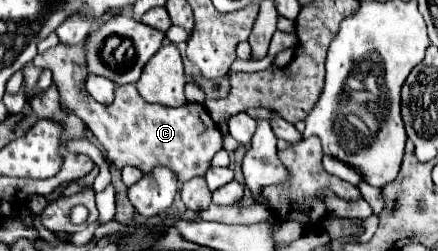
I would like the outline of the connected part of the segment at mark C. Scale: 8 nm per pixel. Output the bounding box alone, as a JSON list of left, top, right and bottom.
[33,42,223,182]

